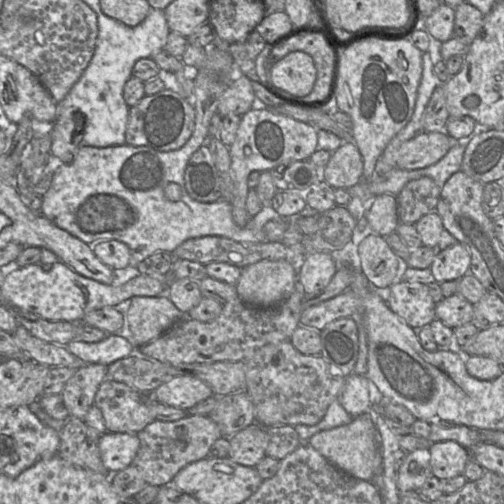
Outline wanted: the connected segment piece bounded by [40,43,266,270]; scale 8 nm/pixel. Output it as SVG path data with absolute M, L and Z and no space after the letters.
M215 43L211 47L206 47L206 58L202 64L196 69L189 69L192 70L195 80L194 96L192 99L188 99L195 110L195 125L191 137L181 148L158 151L146 146L129 144L103 148L81 146L70 163L63 165L53 173L51 185L43 195L41 214L59 228L87 244L94 245L104 240L118 240L125 243L130 249L128 269L131 270L136 269L138 263L148 256L160 251L172 253L177 246L191 238L220 236L238 242L265 241L264 230L253 227L252 218L244 227L235 224L230 202L196 201L188 195L184 185L184 174L188 161L192 154L206 143L209 123L216 113L220 97L229 85L242 75L235 73L235 62L226 49L227 45L226 43Z

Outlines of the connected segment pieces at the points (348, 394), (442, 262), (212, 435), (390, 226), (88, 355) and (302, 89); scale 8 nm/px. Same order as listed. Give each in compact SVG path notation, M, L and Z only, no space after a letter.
M353 373L347 377L337 397L342 407L353 419L371 410L369 382L365 375Z
M460 242L440 251L430 269L436 283L460 280L469 273L471 254L467 246Z
M188 415L175 421L153 421L137 433L140 447L131 465L141 473L148 486L170 485L185 466L208 457L211 446L223 437L209 415Z
M388 193L376 196L365 217L371 233L382 237L395 233L400 224L397 197Z
M120 334L108 335L105 339L95 343L72 341L67 348L86 364L103 364L105 366L127 358L135 352L129 339Z
M302 51L291 52L277 61L270 70L271 82L290 95L271 90L277 97L301 99L313 91L317 70L313 59Z

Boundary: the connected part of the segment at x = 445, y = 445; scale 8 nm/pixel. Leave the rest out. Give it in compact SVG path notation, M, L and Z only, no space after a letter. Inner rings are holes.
M455 441L433 443L429 451L432 475L440 480L462 475L470 460L469 450Z

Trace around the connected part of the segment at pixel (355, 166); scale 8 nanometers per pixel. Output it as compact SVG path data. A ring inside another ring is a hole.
M347 141L334 151L324 168L324 181L337 189L350 189L362 177L363 159L353 141Z

